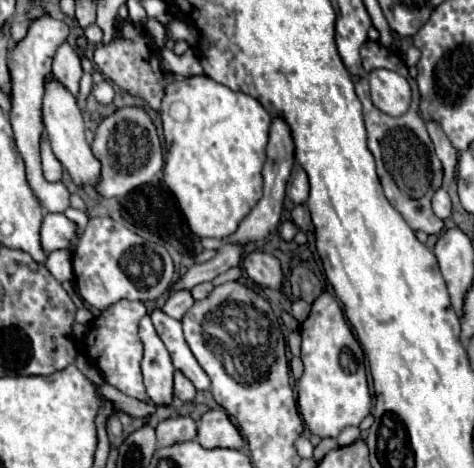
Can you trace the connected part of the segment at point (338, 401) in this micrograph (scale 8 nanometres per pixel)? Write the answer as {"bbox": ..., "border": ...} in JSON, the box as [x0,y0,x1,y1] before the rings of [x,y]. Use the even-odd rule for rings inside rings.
{"bbox":[298,292,372,438],"border":[[[322,292],[314,300],[308,318],[300,324],[302,334],[302,362],[304,374],[298,382],[298,408],[312,434],[320,438],[338,438],[340,430],[346,426],[358,426],[372,406],[366,370],[364,370],[364,352],[356,342],[352,330],[348,328],[338,300]]]}

